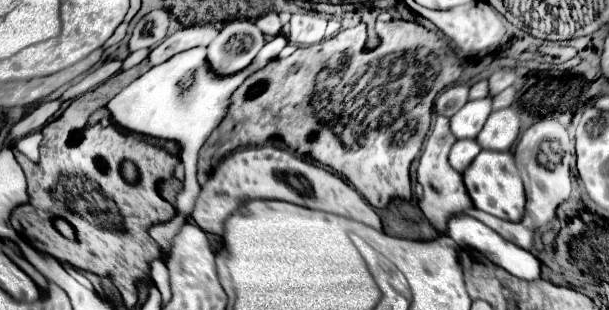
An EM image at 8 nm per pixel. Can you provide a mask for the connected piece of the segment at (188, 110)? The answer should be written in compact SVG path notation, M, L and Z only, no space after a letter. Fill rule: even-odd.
M278 34L274 40L266 42L264 48L258 52L256 60L244 68L244 72L236 72L232 76L216 76L210 68L198 68L194 72L194 80L190 86L182 88L180 80L186 78L186 62L182 62L180 54L172 56L168 62L150 68L146 74L142 74L138 80L128 84L120 94L116 94L108 102L108 110L114 118L114 122L126 130L132 132L142 132L150 134L156 138L164 140L176 140L182 144L180 150L180 160L184 162L186 168L186 180L184 180L184 190L180 194L188 194L188 176L196 176L196 160L198 160L198 150L206 142L208 134L220 124L220 120L226 114L226 108L230 104L232 92L256 70L264 68L270 60L278 58L280 50L288 44L288 40Z

